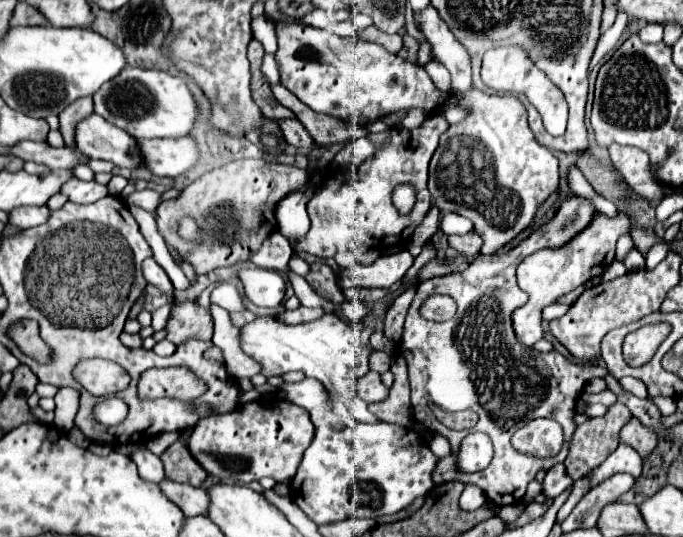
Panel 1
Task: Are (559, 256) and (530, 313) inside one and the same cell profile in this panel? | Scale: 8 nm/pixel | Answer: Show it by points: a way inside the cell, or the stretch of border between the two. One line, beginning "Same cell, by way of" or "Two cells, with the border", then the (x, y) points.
Same cell, by way of (539, 295)

